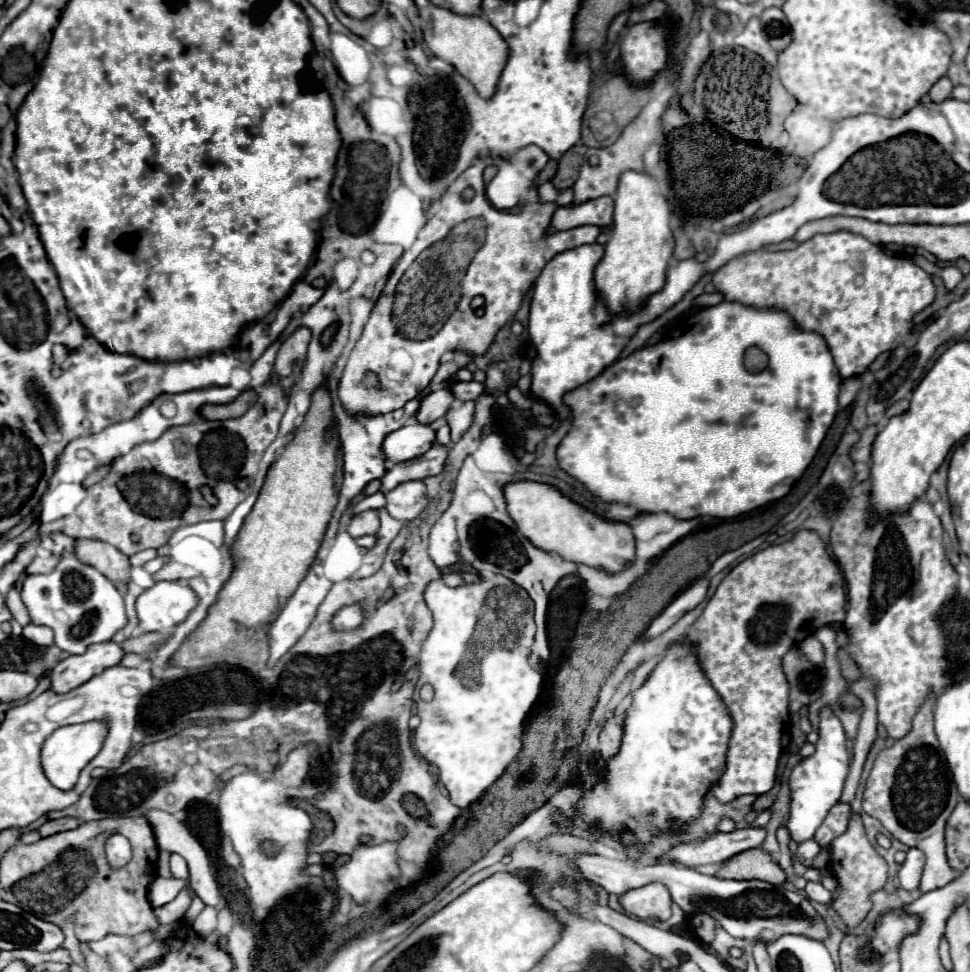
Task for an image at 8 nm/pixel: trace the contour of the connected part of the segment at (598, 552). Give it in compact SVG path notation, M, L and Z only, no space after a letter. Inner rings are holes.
M511 481L505 485L505 501L509 517L513 517L517 529L533 541L533 545L557 553L567 561L601 567L609 573L617 573L635 559L635 537L627 523L607 521L585 507L573 503L557 487L537 481Z

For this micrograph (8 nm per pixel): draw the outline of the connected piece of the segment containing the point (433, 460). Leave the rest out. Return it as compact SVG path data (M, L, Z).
M433 445L421 457L415 457L413 461L403 461L401 465L395 465L393 469L389 469L381 477L381 481L383 481L381 491L387 493L387 491L395 489L397 485L401 485L401 481L415 481L415 479L425 479L425 477L431 477L431 475L439 475L443 465L445 465L447 453L449 453L449 447Z

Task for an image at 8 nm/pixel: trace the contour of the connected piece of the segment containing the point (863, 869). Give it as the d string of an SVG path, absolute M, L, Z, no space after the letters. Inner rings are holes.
M857 813L851 817L847 831L831 843L831 861L827 863L827 867L831 869L833 877L837 877L839 885L841 885L841 893L837 895L837 899L833 903L835 911L841 915L841 919L849 927L859 925L871 909L869 895L883 889L883 885L887 881L887 863L869 843L869 839L865 835L863 821Z

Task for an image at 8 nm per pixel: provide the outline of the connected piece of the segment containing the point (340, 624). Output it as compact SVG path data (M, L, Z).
M351 605L351 607L343 607L335 619L333 619L333 627L335 629L355 629L363 623L363 611L359 605Z

